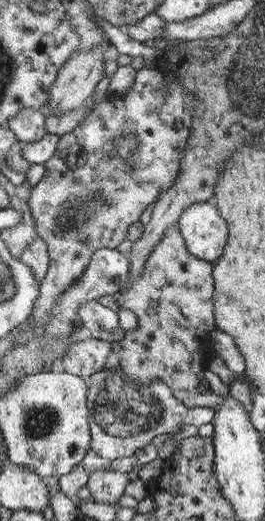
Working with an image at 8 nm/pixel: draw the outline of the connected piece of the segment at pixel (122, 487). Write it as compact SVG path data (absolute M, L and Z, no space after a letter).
M99 470L90 478L89 489L93 494L93 500L117 505L118 501L121 501L121 497L127 493L129 483L131 483L131 473Z

